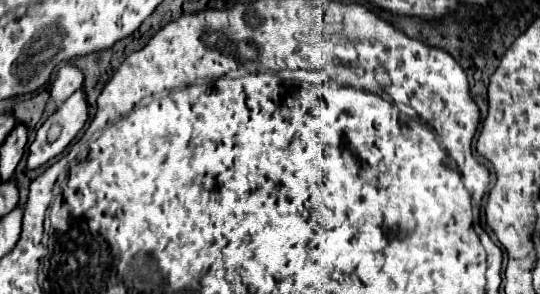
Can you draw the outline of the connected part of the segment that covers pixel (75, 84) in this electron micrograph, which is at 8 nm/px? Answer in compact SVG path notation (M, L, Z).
M64 64L58 74L56 74L56 80L52 84L52 100L56 104L64 102L70 94L74 94L84 82L84 76L82 76L82 70L74 64Z

